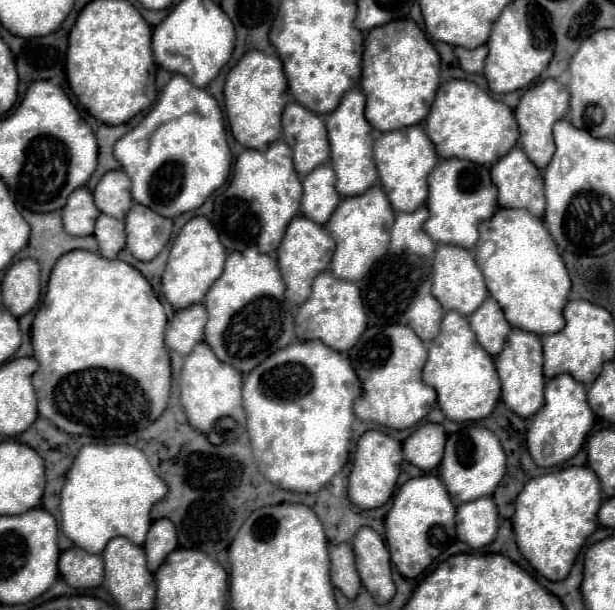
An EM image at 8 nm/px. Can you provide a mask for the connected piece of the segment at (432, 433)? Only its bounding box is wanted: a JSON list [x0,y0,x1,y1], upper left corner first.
[402,423,444,471]

